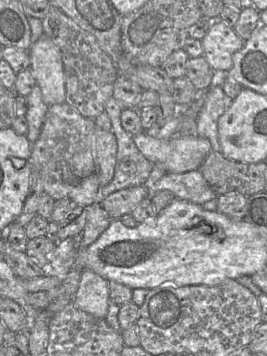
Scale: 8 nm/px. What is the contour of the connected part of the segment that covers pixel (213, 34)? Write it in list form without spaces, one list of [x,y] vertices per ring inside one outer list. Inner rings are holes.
[[[218,20],[213,23],[203,39],[203,56],[214,71],[229,71],[233,65],[233,54],[245,44],[233,29]]]

